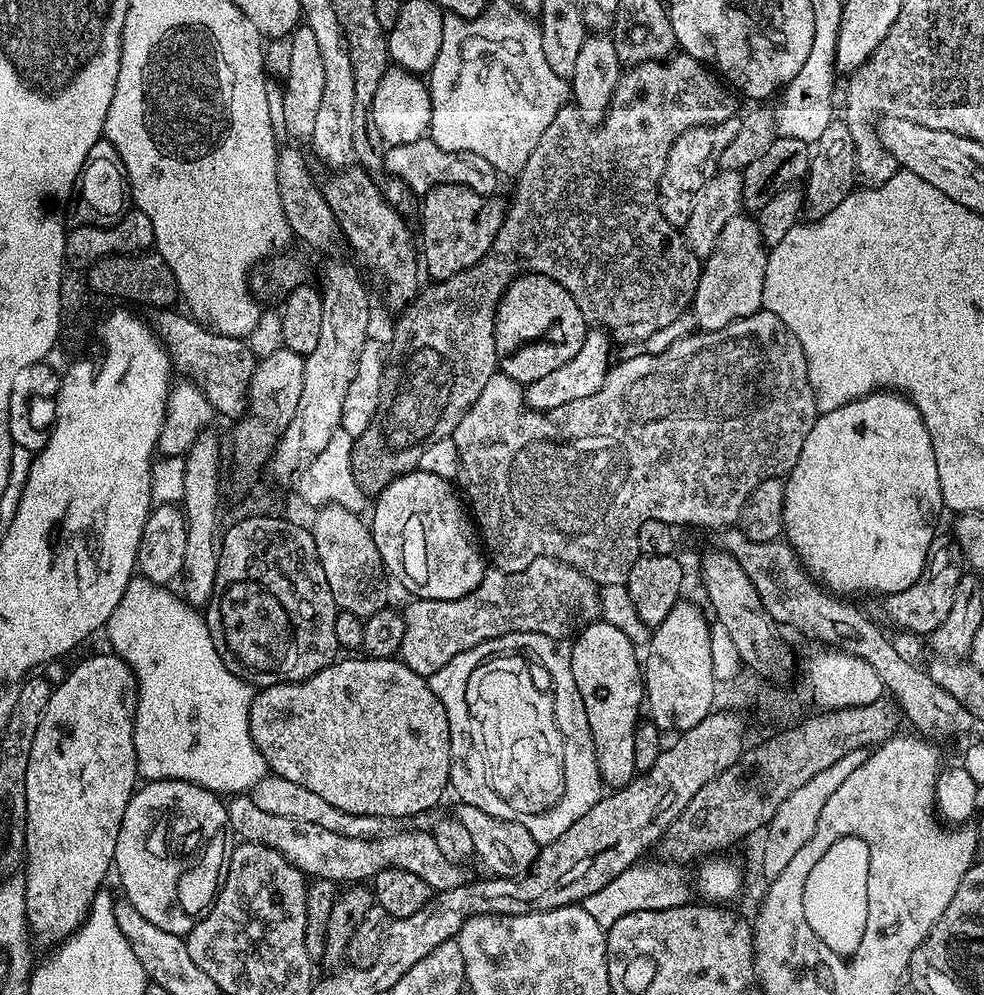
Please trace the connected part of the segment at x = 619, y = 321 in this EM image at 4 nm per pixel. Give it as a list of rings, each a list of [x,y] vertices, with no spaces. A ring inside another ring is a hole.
[[[683,54],[673,55],[667,60],[651,60],[645,64],[634,64],[621,75],[618,86],[610,98],[608,112],[604,119],[595,126],[584,120],[582,114],[574,106],[565,106],[558,110],[558,114],[554,114],[554,122],[550,122],[550,126],[546,126],[546,134],[542,134],[542,138],[538,138],[538,146],[534,146],[534,154],[530,154],[526,166],[515,177],[516,193],[513,194],[512,201],[510,199],[507,201],[504,221],[488,253],[474,266],[445,280],[429,283],[429,288],[427,285],[423,290],[417,292],[416,299],[397,315],[400,317],[397,318],[396,329],[392,332],[392,345],[387,345],[386,348],[384,379],[380,381],[376,414],[372,419],[371,426],[362,435],[355,437],[352,442],[352,469],[361,493],[379,494],[399,476],[419,469],[422,450],[426,450],[426,446],[430,446],[434,442],[449,439],[460,419],[466,414],[468,407],[476,401],[478,394],[482,394],[486,382],[490,382],[490,378],[497,375],[498,361],[496,343],[494,342],[496,307],[500,305],[504,291],[512,285],[512,281],[517,276],[525,272],[540,272],[544,276],[550,277],[551,280],[557,280],[572,295],[574,302],[578,302],[585,320],[606,330],[609,337],[615,343],[617,340],[620,344],[636,344],[639,340],[648,340],[651,336],[666,331],[683,312],[687,313],[691,309],[692,300],[696,296],[696,287],[700,281],[702,260],[701,257],[694,255],[690,246],[684,241],[683,231],[670,226],[670,222],[666,222],[660,209],[659,183],[666,170],[672,143],[681,134],[690,128],[707,128],[709,124],[718,124],[721,120],[731,120],[737,115],[737,97],[730,91],[729,85],[715,75],[710,76],[708,72],[709,69],[699,60]]]

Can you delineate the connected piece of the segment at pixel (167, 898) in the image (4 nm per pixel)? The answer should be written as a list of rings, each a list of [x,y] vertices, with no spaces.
[[[154,780],[137,787],[126,806],[126,814],[118,830],[114,872],[120,875],[120,884],[124,887],[123,899],[130,901],[134,910],[146,918],[146,922],[154,922],[154,926],[175,936],[187,937],[188,931],[216,899],[222,883],[226,849],[229,847],[224,837],[227,823],[225,801],[201,784],[192,784],[189,780]]]

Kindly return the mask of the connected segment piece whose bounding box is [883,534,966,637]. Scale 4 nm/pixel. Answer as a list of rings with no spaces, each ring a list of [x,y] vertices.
[[[937,534],[930,542],[930,550],[926,554],[926,566],[922,574],[918,574],[918,582],[906,586],[906,590],[896,592],[883,601],[884,612],[892,620],[897,620],[908,632],[917,632],[927,637],[946,618],[950,606],[954,603],[954,590],[958,590],[958,582],[966,575],[964,555],[958,542],[951,535]]]

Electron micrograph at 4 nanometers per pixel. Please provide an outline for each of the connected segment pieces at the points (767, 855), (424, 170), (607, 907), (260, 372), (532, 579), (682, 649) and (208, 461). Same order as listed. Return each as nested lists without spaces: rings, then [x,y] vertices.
[[[860,748],[846,754],[838,762],[826,768],[820,774],[816,774],[812,780],[809,780],[785,802],[782,802],[766,828],[765,835],[767,834],[767,836],[762,850],[762,872],[765,881],[771,882],[780,876],[795,854],[798,854],[798,851],[802,850],[806,842],[813,837],[814,830],[817,829],[818,818],[821,817],[826,801],[842,786],[842,782],[846,782],[846,779],[850,778],[850,774],[854,774],[854,771],[862,766],[868,757],[868,753],[867,749]]]
[[[430,138],[418,142],[394,144],[385,147],[383,153],[383,171],[389,172],[392,178],[403,184],[409,193],[423,194],[440,184],[460,184],[483,196],[491,196],[497,191],[495,189],[496,179],[498,179],[496,168],[490,166],[490,162],[486,162],[486,158],[478,158],[478,154],[442,150],[442,146],[438,146]]]
[[[637,862],[628,868],[622,874],[618,874],[618,878],[614,878],[606,886],[602,886],[602,890],[598,890],[598,894],[590,894],[582,902],[586,914],[590,914],[590,918],[594,918],[598,922],[598,926],[607,929],[614,926],[614,922],[618,922],[618,918],[626,918],[626,914],[634,914],[638,910],[666,910],[674,906],[682,906],[689,903],[688,888],[690,892],[690,884],[684,881],[683,867],[677,866],[672,862],[659,862],[660,864],[644,864],[645,862]]]
[[[276,346],[269,356],[262,357],[260,365],[250,372],[250,379],[246,384],[246,404],[256,416],[245,415],[232,436],[232,456],[236,459],[238,471],[256,472],[263,464],[265,467],[269,463],[278,439],[278,424],[276,428],[275,422],[267,420],[264,415],[270,416],[276,408],[282,407],[283,404],[291,405],[297,400],[302,392],[303,373],[304,357],[283,346]]]
[[[538,558],[530,562],[530,566],[526,566],[526,570],[521,572],[503,572],[489,567],[479,586],[462,598],[453,600],[416,598],[411,603],[412,605],[402,612],[406,634],[402,634],[398,656],[405,666],[414,670],[414,674],[427,678],[433,676],[438,670],[448,668],[452,661],[459,658],[466,650],[496,642],[499,636],[511,637],[513,632],[541,632],[555,640],[571,637],[577,630],[597,619],[600,610],[600,594],[592,579],[579,572],[577,568],[571,568],[569,564],[561,564],[558,560]]]
[[[676,604],[670,614],[653,631],[644,656],[642,671],[646,708],[650,720],[662,732],[693,729],[715,707],[718,682],[713,674],[710,638],[712,626],[703,612],[686,604]]]
[[[210,428],[201,431],[184,455],[184,492],[180,502],[187,522],[187,534],[180,583],[183,599],[195,608],[202,608],[211,601],[214,578],[217,577],[220,442],[212,431]]]

